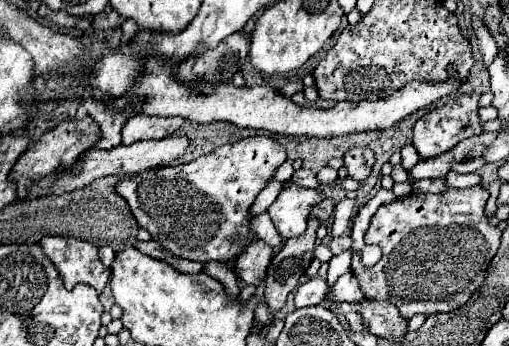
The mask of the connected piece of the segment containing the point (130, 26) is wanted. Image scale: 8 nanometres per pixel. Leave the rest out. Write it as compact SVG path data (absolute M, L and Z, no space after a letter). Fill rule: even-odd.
M125 19L123 25L121 25L121 29L123 29L123 39L121 41L123 41L123 45L129 45L139 27L137 27L137 23L133 19Z

